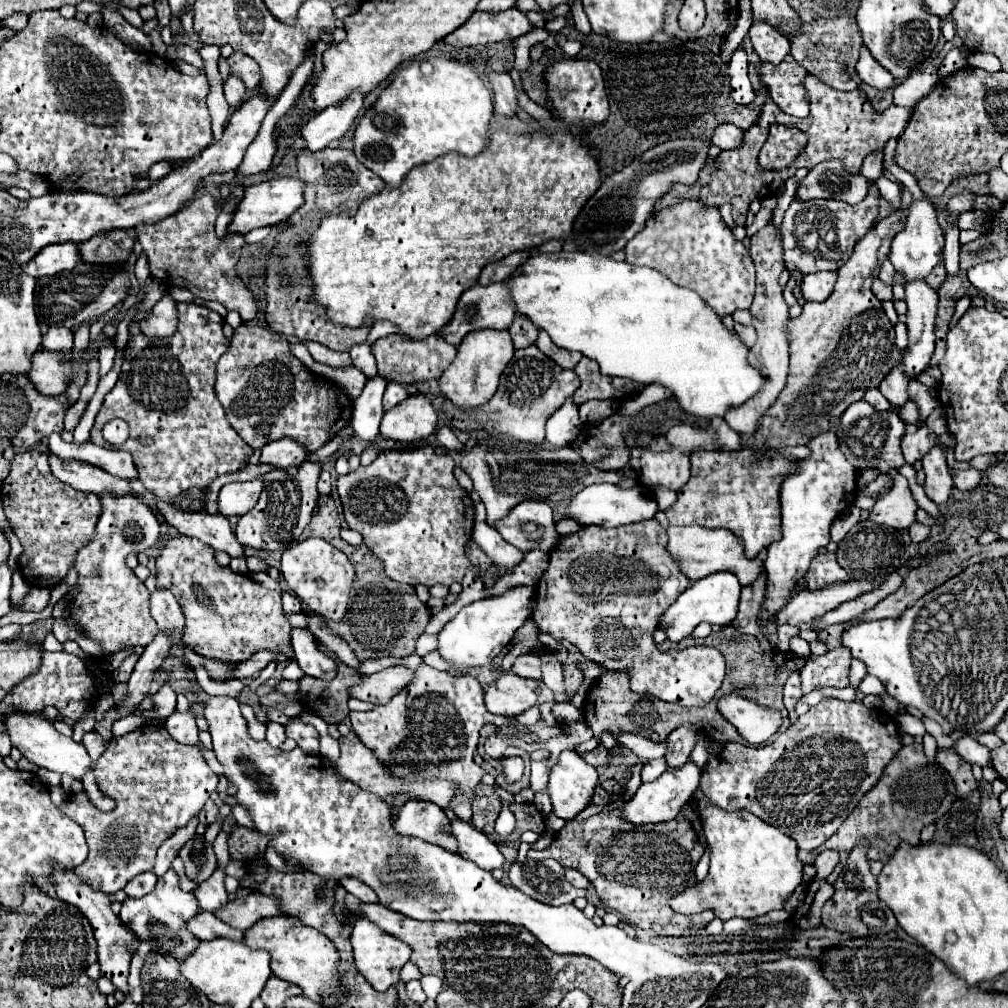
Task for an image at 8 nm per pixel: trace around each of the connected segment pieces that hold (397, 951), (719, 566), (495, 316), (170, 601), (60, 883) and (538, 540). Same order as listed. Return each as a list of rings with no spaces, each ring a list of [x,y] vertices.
[[[359,918],[351,930],[351,946],[353,946],[353,958],[357,970],[365,976],[365,980],[379,992],[385,992],[389,986],[393,986],[399,980],[401,966],[411,956],[411,946],[397,940],[391,934],[383,934],[375,924],[371,924],[367,918]]]
[[[689,524],[689,526],[669,526],[667,536],[669,536],[667,552],[675,558],[679,570],[693,582],[703,576],[727,570],[739,578],[743,587],[751,584],[763,570],[763,564],[759,560],[745,558],[743,544],[739,538],[735,538],[735,534],[731,530],[721,530],[721,528],[711,530],[711,528],[703,528],[697,524]]]
[[[491,282],[487,286],[471,286],[469,290],[465,290],[457,302],[457,310],[455,316],[451,320],[451,324],[445,328],[445,340],[453,346],[457,346],[465,334],[479,330],[479,328],[495,328],[495,330],[507,330],[515,318],[517,310],[511,298],[511,288],[509,282]]]
[[[157,588],[151,592],[151,616],[155,618],[157,626],[161,630],[171,630],[173,632],[173,644],[171,644],[171,654],[173,656],[183,656],[183,644],[181,644],[181,632],[183,632],[183,612],[171,594],[171,590]]]
[[[55,868],[51,882],[55,884],[59,900],[79,908],[87,916],[89,924],[93,926],[95,940],[99,946],[97,954],[99,954],[99,964],[101,964],[101,976],[109,978],[115,984],[115,988],[121,990],[123,994],[129,994],[127,978],[129,978],[129,964],[131,964],[131,944],[135,942],[135,934],[111,912],[109,896],[103,896],[101,892],[91,890],[81,878],[77,878],[71,870],[65,870],[65,868]]]
[[[527,500],[515,506],[507,518],[497,522],[497,532],[521,552],[543,550],[551,552],[551,546],[561,540],[553,524],[553,512],[547,502]]]

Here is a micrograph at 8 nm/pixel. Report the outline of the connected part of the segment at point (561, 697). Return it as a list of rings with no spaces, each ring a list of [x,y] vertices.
[[[545,654],[543,656],[543,682],[555,692],[557,702],[567,702],[567,696],[563,694],[563,666],[561,662],[555,658],[555,654]]]

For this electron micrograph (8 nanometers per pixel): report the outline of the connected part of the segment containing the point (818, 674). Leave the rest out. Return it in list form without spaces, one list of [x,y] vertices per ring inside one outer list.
[[[845,646],[829,650],[827,654],[821,656],[811,654],[801,670],[803,694],[819,686],[835,686],[835,688],[849,686],[849,664],[851,652]]]

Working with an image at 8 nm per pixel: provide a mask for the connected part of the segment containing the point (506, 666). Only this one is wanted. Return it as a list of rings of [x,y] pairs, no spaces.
[[[527,620],[527,622],[515,632],[515,636],[513,636],[513,640],[511,640],[511,644],[509,644],[509,652],[505,654],[503,666],[501,666],[503,672],[509,672],[509,670],[511,670],[511,664],[513,664],[513,660],[515,660],[517,656],[527,654],[527,652],[531,652],[531,650],[535,650],[535,648],[541,648],[541,644],[539,644],[539,638],[537,638],[535,624],[533,624],[531,620]]]

